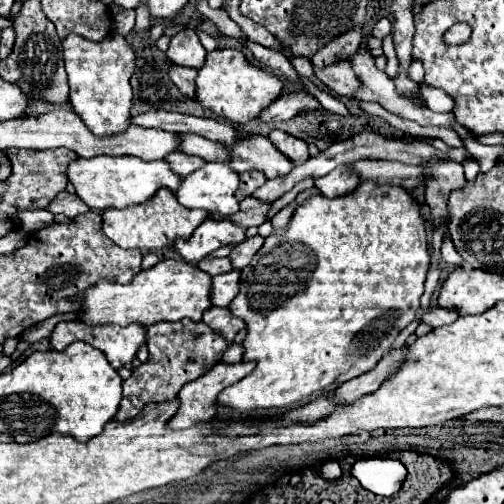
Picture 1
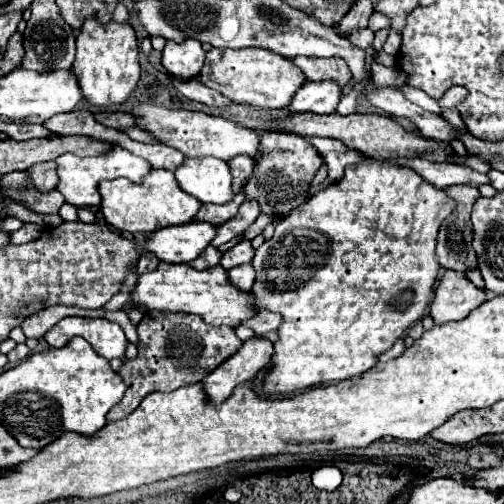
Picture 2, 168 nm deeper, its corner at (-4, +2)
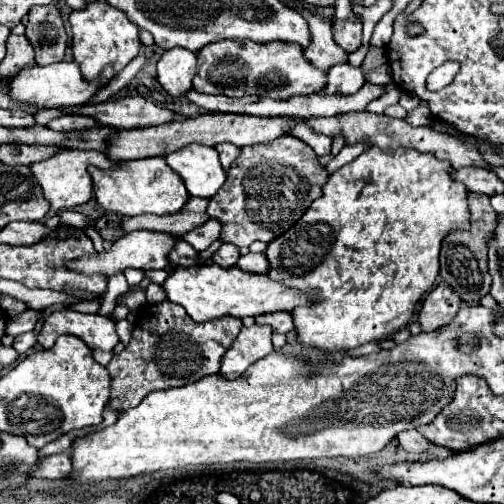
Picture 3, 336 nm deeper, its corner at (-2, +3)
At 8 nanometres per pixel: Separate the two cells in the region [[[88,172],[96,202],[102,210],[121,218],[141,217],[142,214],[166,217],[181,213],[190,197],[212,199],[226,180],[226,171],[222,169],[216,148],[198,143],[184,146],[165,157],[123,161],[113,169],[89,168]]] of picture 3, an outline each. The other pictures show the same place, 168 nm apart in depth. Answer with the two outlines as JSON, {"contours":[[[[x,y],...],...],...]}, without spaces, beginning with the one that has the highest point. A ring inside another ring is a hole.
{"contours":[[[[192,143],[165,156],[190,197],[212,199],[226,180],[216,148]]],[[[162,156],[123,161],[108,170],[89,168],[88,172],[96,202],[102,210],[121,218],[141,217],[142,214],[153,214],[155,217],[178,214],[190,200],[186,186],[183,186],[178,174],[173,172]]]]}

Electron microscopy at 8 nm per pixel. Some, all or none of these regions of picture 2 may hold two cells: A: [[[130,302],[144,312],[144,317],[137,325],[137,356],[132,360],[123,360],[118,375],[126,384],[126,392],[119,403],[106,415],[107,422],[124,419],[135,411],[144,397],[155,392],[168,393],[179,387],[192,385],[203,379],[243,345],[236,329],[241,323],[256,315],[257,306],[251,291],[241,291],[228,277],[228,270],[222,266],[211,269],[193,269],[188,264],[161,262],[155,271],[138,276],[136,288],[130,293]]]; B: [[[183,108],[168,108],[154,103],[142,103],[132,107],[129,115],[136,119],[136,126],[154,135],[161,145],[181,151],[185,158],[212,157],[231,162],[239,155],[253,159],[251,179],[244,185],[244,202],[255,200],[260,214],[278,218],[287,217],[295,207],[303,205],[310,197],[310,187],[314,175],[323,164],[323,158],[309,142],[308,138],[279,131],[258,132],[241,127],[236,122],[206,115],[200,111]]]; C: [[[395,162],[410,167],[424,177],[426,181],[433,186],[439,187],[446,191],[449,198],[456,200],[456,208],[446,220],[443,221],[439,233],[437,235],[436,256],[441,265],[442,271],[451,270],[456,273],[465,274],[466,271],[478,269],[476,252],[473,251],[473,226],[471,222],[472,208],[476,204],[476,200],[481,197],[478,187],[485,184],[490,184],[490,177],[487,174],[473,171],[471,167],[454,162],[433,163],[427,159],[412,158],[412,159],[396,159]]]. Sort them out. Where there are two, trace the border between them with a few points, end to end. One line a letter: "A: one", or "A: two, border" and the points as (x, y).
A: two, border (144, 312), (153, 309), (169, 312), (190, 312), (197, 314), (209, 324), (235, 327)
B: two, border (259, 134), (260, 154), (254, 160)
C: two, border (477, 188), (471, 184), (463, 183), (451, 184), (444, 189)

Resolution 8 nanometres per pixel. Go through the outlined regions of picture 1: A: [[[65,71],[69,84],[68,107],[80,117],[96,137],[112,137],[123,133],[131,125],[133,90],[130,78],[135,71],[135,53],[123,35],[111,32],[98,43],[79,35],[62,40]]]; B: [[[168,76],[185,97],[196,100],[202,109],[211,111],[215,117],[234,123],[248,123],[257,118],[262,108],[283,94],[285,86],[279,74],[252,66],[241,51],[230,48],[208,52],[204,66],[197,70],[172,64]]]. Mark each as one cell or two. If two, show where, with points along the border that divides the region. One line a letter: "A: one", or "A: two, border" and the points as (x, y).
A: one
B: two, border (197, 70), (194, 79), (194, 98)

